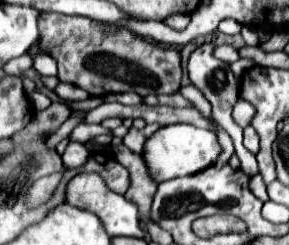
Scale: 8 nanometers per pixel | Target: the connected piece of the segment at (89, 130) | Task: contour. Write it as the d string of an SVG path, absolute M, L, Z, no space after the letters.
M79 124L70 134L70 141L86 143L94 137L102 134L112 134L110 130L102 127L101 124Z

